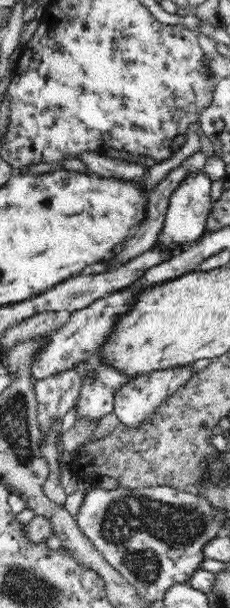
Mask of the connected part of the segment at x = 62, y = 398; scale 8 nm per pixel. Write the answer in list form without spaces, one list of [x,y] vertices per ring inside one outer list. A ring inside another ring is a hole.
[[[66,370],[65,372],[55,374],[54,376],[46,377],[42,380],[36,380],[33,384],[36,401],[38,403],[38,423],[40,433],[44,439],[51,432],[52,424],[56,419],[62,422],[63,417],[65,417],[71,409],[76,409],[77,403],[79,403],[81,397],[81,379],[79,372]]]

